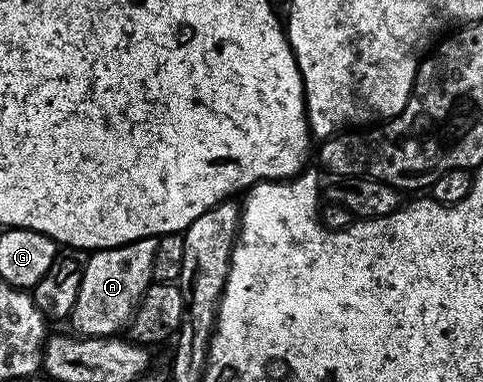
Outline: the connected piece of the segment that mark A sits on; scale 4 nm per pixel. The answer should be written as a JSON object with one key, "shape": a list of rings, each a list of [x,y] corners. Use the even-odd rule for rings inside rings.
{"shape":[[[159,238],[133,240],[124,246],[96,250],[88,257],[85,272],[81,276],[81,292],[77,292],[77,304],[69,315],[70,329],[84,338],[109,338],[120,333],[128,325],[135,309],[153,285],[154,256]]]}

